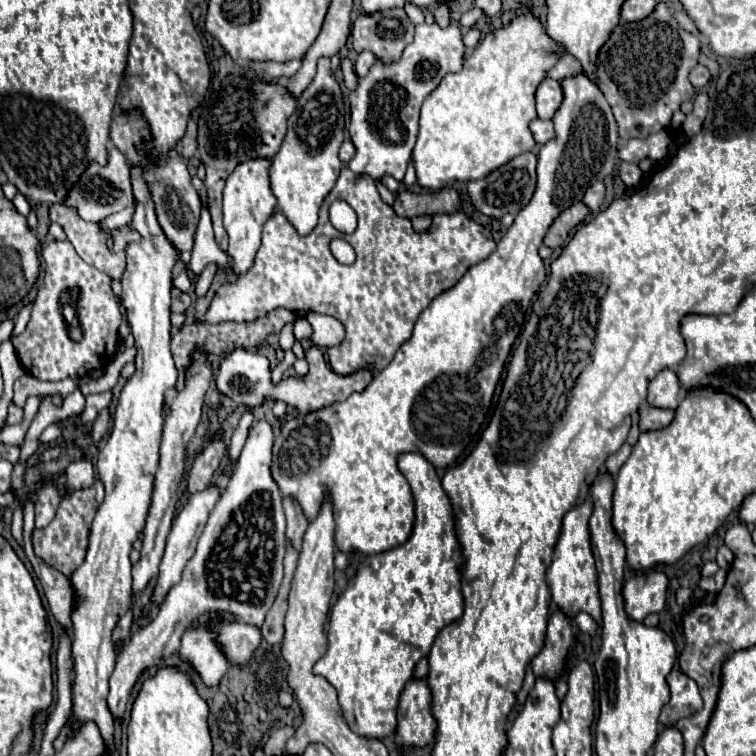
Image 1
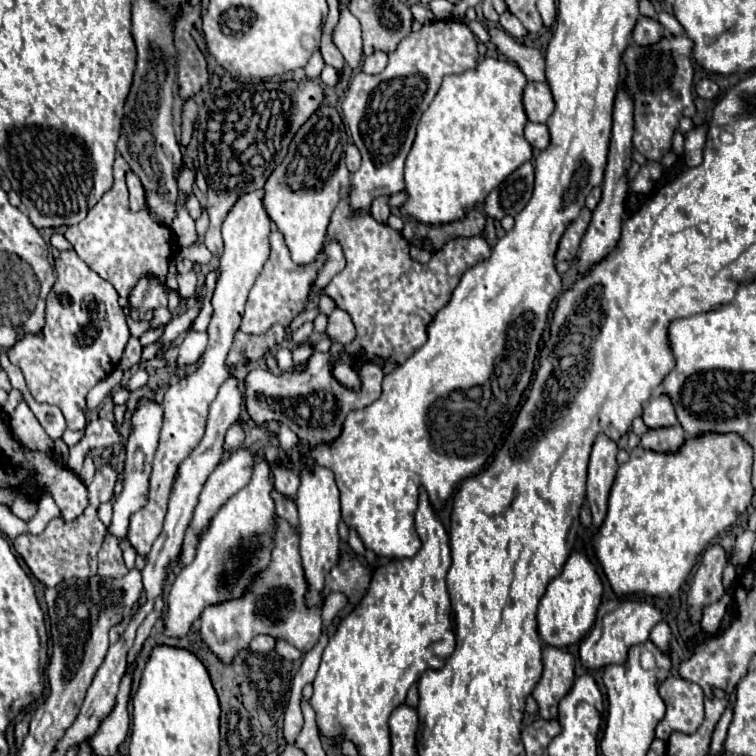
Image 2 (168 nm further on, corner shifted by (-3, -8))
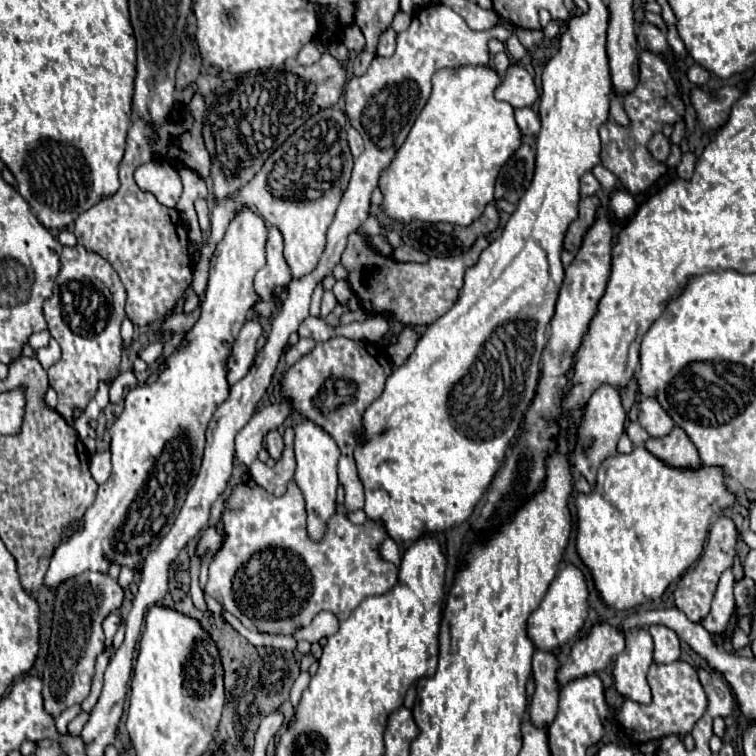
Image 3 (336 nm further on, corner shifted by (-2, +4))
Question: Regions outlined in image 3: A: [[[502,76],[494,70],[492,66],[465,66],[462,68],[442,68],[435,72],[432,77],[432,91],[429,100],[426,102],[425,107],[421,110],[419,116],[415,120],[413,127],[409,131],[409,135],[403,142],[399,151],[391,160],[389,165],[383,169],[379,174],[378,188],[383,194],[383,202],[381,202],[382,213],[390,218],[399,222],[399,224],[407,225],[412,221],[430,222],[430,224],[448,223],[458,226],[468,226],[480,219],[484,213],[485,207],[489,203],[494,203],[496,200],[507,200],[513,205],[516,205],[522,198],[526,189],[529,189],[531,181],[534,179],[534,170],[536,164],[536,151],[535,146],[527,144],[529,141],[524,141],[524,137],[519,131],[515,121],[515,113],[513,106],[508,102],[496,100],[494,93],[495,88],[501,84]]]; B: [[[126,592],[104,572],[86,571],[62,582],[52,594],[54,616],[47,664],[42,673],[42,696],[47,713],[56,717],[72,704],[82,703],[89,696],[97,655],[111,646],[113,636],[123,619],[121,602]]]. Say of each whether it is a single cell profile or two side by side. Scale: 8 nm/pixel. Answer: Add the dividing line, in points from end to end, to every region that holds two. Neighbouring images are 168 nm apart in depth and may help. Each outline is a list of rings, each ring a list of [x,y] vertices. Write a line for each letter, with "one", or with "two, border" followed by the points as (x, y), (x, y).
A: two, border (523, 140), (500, 168), (493, 187), (494, 198)
B: two, border (118, 611), (112, 611), (101, 623), (103, 643), (106, 646)

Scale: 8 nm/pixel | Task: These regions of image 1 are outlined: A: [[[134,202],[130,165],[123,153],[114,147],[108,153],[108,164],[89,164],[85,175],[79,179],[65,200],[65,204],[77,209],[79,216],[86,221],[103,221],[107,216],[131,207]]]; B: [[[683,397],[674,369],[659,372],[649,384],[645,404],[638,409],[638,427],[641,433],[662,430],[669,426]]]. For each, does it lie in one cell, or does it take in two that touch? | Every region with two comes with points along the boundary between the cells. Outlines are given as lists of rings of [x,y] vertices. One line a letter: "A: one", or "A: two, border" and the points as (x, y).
A: one
B: two, border (645, 404), (660, 407), (674, 411)

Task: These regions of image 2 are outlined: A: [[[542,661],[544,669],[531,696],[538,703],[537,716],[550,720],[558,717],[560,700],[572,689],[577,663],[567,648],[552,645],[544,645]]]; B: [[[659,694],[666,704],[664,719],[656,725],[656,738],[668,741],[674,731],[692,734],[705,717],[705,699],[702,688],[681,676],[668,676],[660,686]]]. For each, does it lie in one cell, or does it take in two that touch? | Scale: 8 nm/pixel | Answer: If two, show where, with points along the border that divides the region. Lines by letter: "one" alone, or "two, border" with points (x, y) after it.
A: one
B: one

